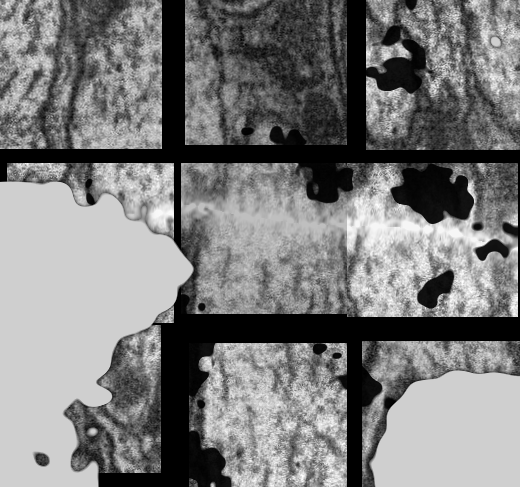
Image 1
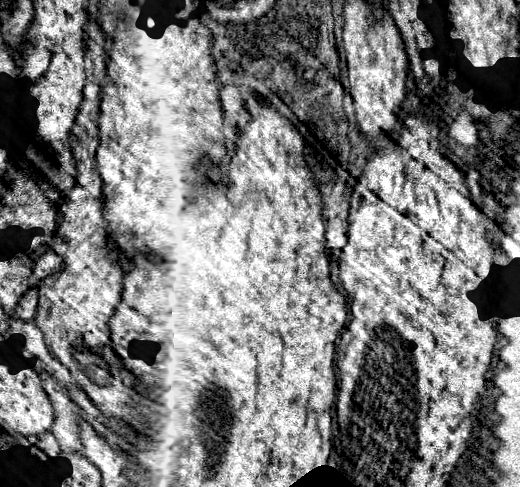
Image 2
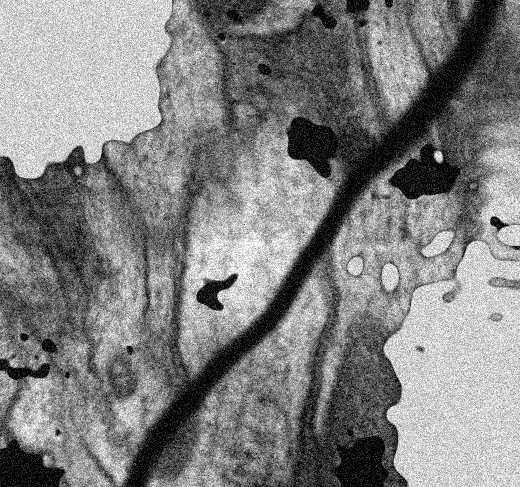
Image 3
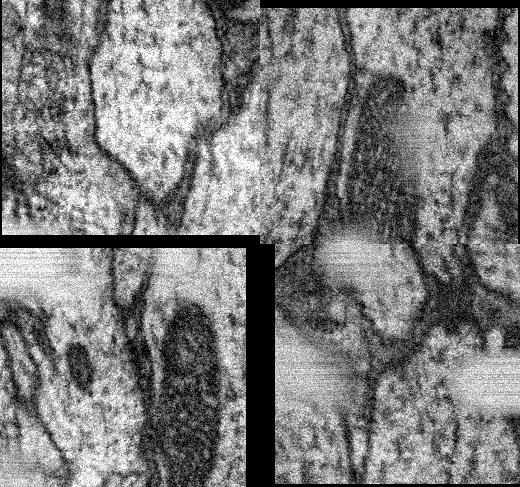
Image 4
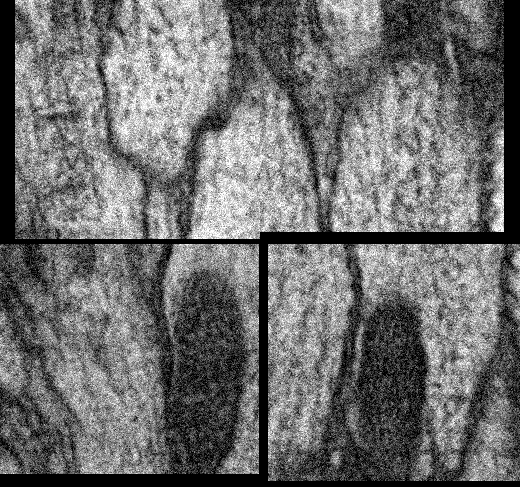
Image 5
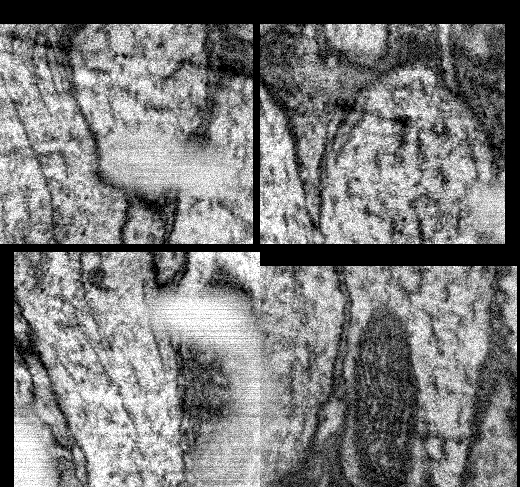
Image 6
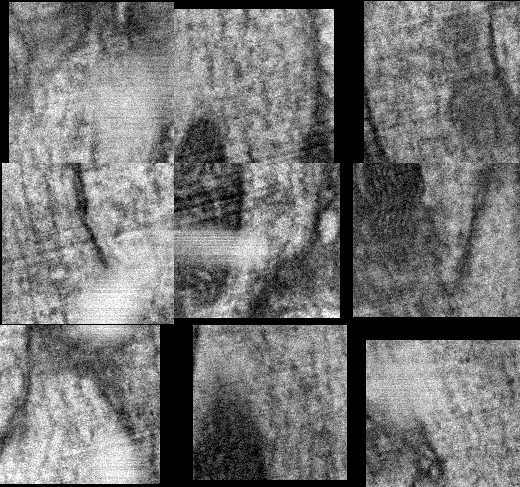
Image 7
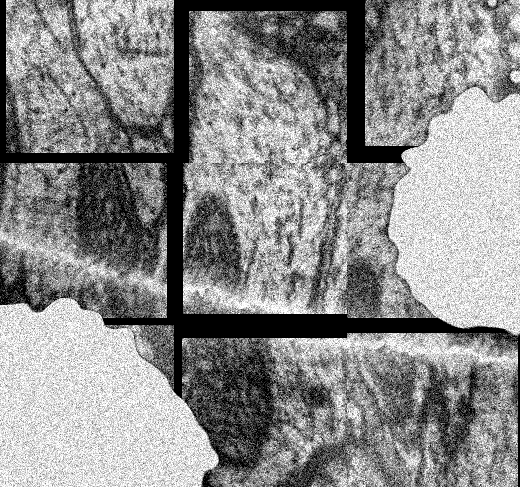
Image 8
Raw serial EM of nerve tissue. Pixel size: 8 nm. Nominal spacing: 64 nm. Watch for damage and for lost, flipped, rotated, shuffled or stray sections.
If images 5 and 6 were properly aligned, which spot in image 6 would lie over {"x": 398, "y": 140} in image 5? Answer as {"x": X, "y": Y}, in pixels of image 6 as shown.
{"x": 396, "y": 170}

